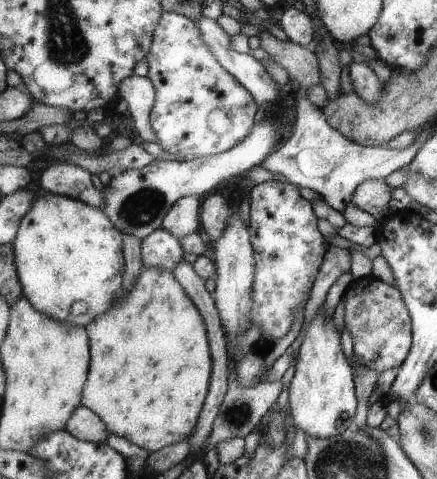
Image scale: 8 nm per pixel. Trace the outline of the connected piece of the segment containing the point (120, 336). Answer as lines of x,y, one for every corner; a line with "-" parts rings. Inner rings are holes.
142,265
142,272
140,272
138,280
134,282
134,286
122,298
117,296
112,308
108,308
108,312
104,312
102,316
97,316
92,320
92,324
88,324
85,329
88,336
92,336
92,372
88,372
86,386
83,388
82,404
101,418
102,422
106,424
108,432
129,440
134,446
143,448
149,453
156,452
171,444
178,444
180,440
189,438
199,422
199,416
202,414
211,388
214,357
211,355
211,341
207,333
207,325
203,319
203,313
199,311
195,301
187,295
187,291
179,283
179,280
176,280
173,272
160,270
160,268
148,268
148,266

